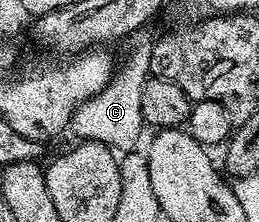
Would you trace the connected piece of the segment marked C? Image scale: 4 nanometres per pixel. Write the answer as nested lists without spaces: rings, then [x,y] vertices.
[[[150,44],[139,45],[114,70],[110,81],[101,93],[86,99],[73,113],[68,130],[81,141],[99,142],[119,153],[136,150],[140,144],[145,122],[142,117],[141,95],[150,76]]]

